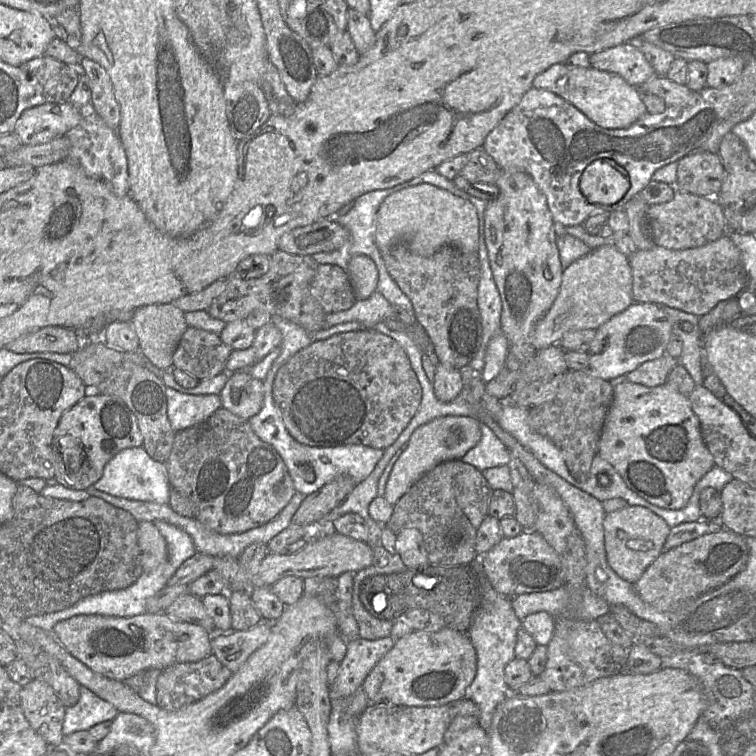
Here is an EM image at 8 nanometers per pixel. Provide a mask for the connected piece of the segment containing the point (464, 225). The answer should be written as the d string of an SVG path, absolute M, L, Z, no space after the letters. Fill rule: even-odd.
M429 183L404 188L381 203L376 216L375 244L381 253L399 244L421 256L430 256L447 245L478 253L476 208L468 200Z

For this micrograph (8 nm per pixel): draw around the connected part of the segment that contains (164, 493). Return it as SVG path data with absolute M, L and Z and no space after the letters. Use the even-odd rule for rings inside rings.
M143 447L127 448L117 453L105 465L102 477L93 487L115 497L158 504L169 503L171 489L164 463L152 459Z

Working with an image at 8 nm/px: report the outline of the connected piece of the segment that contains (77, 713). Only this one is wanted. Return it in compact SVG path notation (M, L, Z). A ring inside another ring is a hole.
M80 685L78 702L65 708L62 733L68 736L76 731L88 731L101 722L112 721L118 710L109 702L98 697L85 686Z

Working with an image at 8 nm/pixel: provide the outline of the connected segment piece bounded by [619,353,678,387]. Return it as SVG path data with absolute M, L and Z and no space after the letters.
M665 353L660 358L642 363L635 370L619 378L621 383L630 382L646 387L657 387L665 384L668 374L677 364L677 359Z

